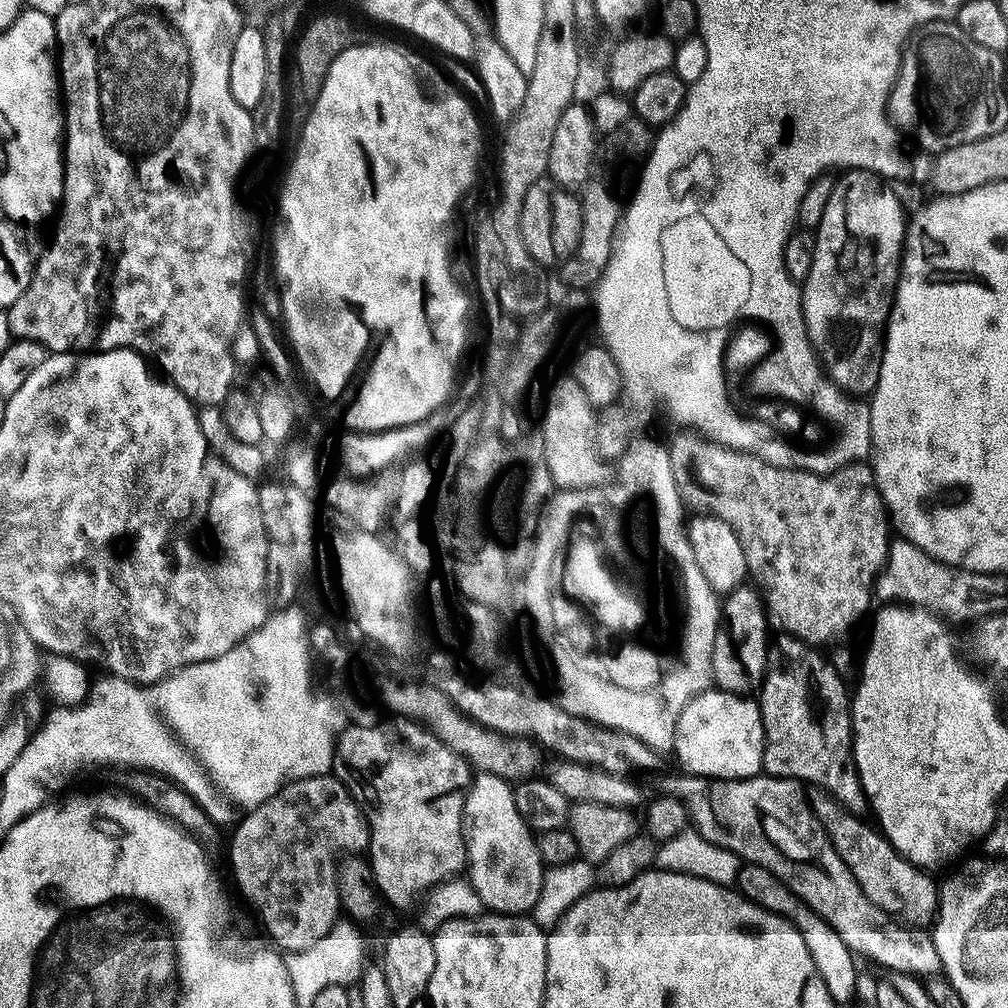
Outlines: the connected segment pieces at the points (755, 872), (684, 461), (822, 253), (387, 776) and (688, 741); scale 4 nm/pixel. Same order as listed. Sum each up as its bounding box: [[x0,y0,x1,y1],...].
[[735,864,856,1004],[670,430,894,646],[802,170,906,398],[332,718,474,908],[671,688,764,780]]

